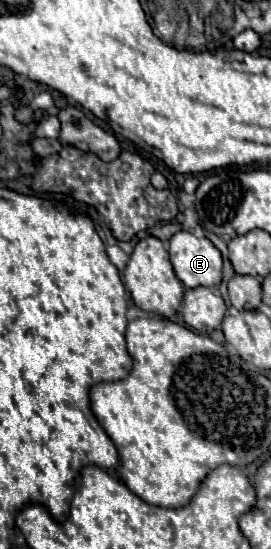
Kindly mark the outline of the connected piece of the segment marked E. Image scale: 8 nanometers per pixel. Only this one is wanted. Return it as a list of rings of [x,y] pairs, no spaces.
[[[177,232],[169,240],[171,264],[185,288],[219,286],[221,282],[221,252],[209,238],[195,238],[191,232]]]

